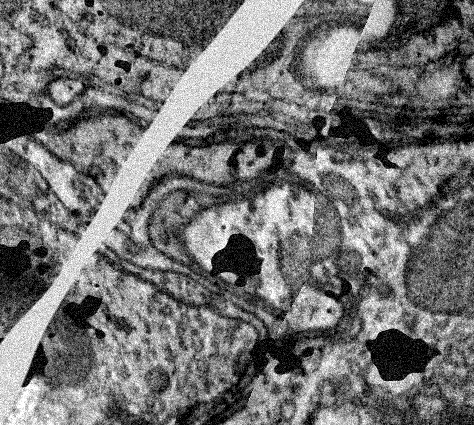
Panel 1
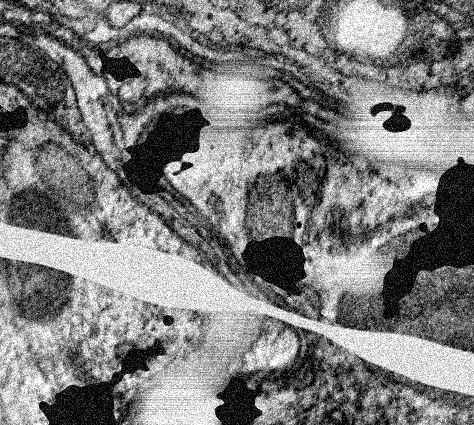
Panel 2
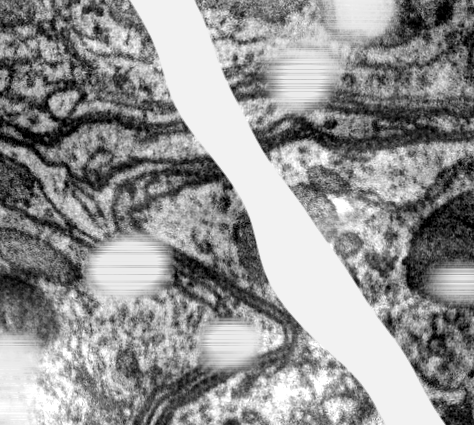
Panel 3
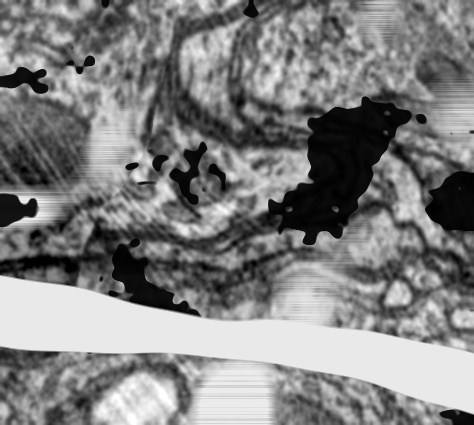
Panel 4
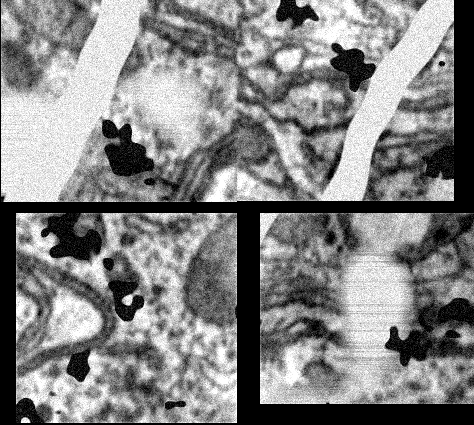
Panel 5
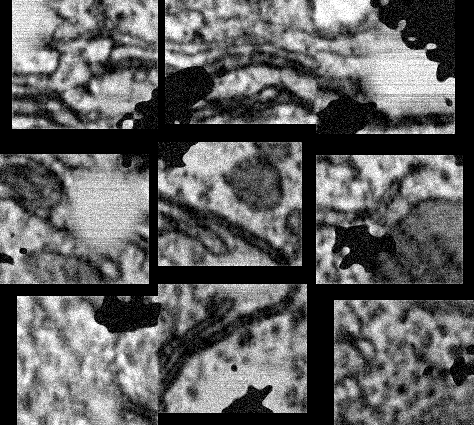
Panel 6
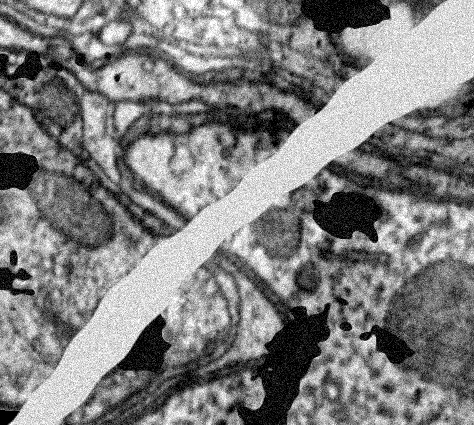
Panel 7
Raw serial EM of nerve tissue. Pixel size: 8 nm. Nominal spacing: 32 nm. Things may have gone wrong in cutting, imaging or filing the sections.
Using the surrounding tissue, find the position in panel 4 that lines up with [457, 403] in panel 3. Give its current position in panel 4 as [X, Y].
[31, 4]

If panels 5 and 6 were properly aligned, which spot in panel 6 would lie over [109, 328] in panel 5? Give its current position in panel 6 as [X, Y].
[297, 291]

